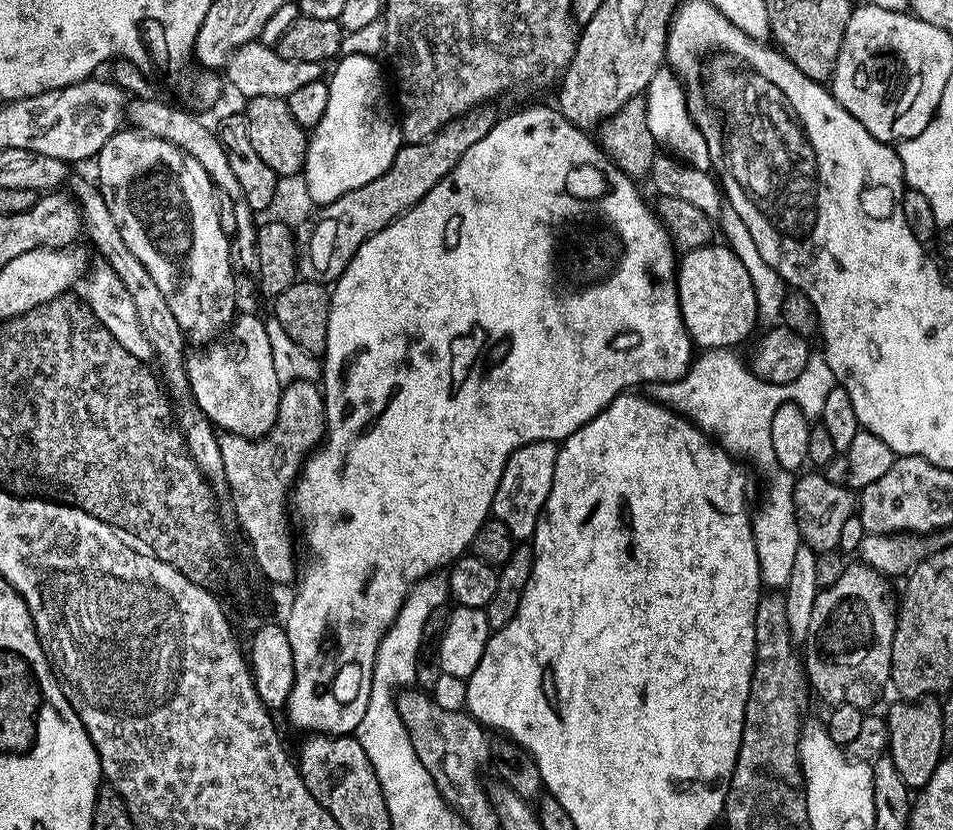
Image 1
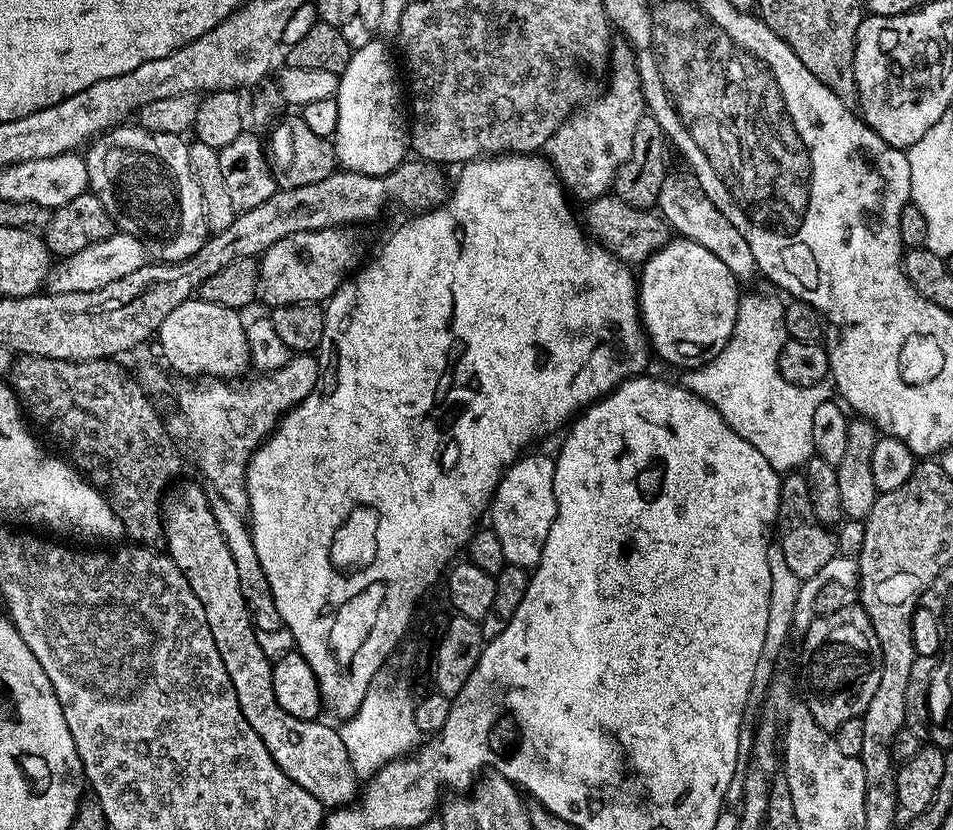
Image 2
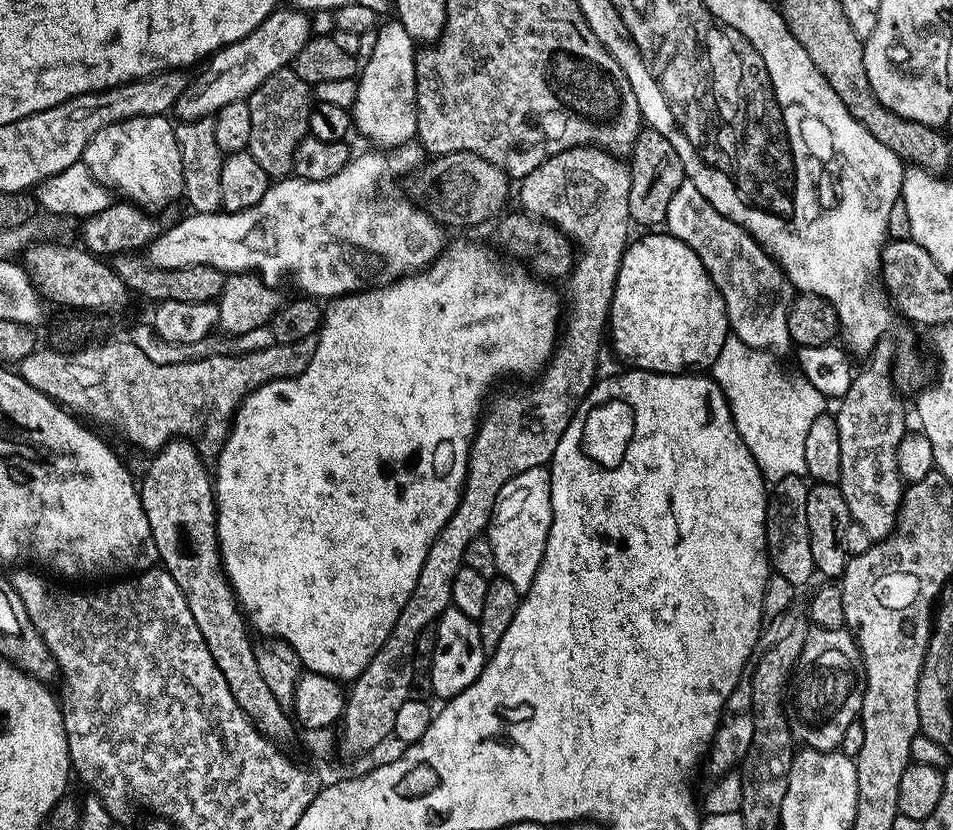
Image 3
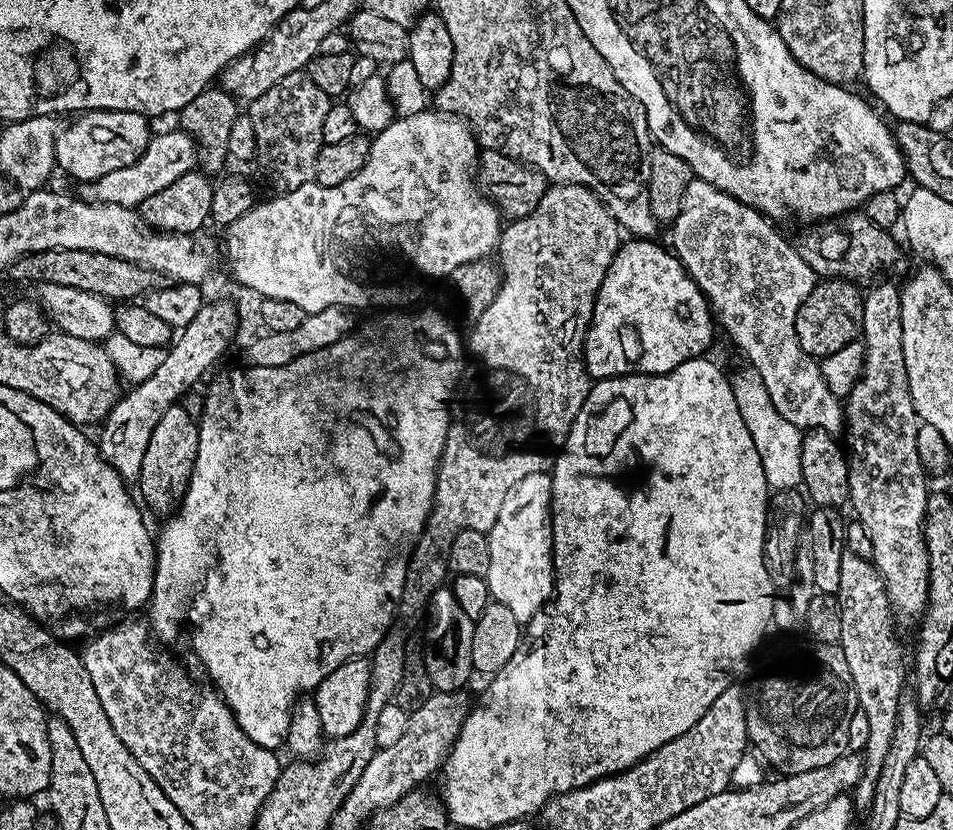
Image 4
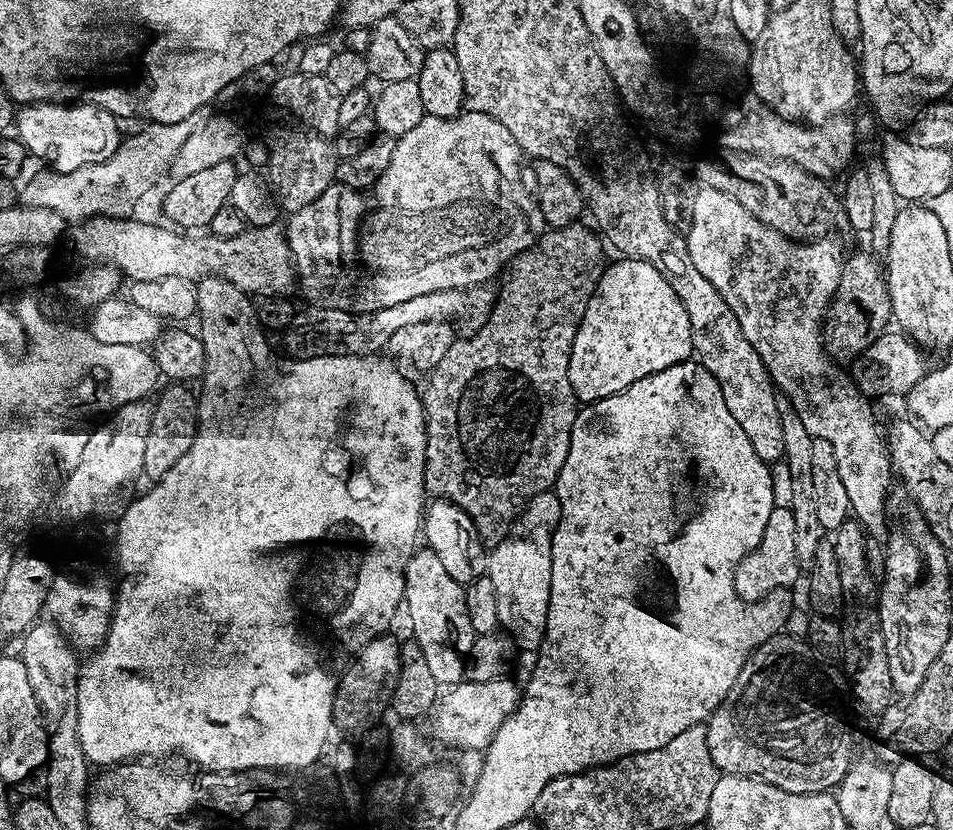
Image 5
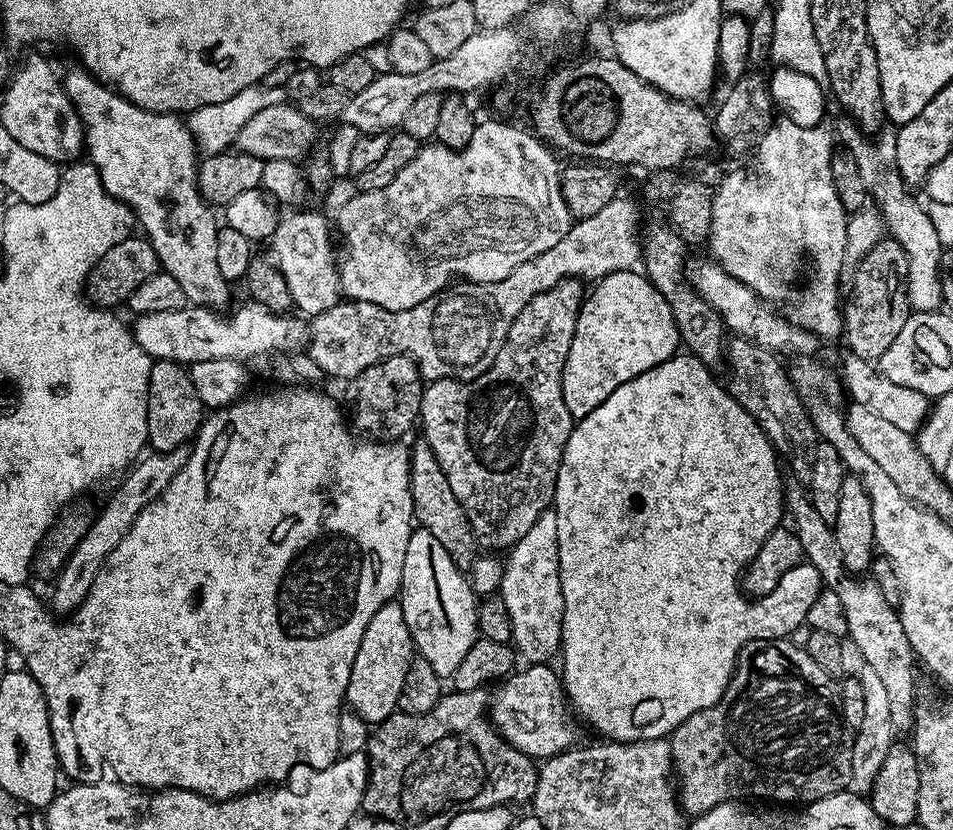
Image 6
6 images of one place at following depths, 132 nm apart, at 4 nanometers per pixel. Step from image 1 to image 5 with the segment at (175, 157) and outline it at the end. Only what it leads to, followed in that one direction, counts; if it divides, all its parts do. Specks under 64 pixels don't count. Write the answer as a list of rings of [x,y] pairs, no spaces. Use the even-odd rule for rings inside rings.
[[[57,102],[55,104],[25,104],[15,113],[14,136],[24,145],[25,153],[29,157],[37,156],[41,165],[58,172],[78,170],[84,164],[97,164],[106,162],[120,149],[122,135],[120,136],[121,121],[109,114],[97,104],[83,102]]]

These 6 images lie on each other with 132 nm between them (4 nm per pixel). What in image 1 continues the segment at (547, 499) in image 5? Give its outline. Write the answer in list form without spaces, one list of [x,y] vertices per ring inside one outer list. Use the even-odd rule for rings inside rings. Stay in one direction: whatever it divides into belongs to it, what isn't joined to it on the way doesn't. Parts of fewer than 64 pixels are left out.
[[[557,441],[530,442],[514,450],[514,454],[506,462],[502,470],[502,482],[498,482],[498,490],[494,494],[491,515],[502,522],[506,530],[510,530],[513,540],[528,542],[536,535],[544,503],[554,482],[554,466],[558,462],[559,453]]]

